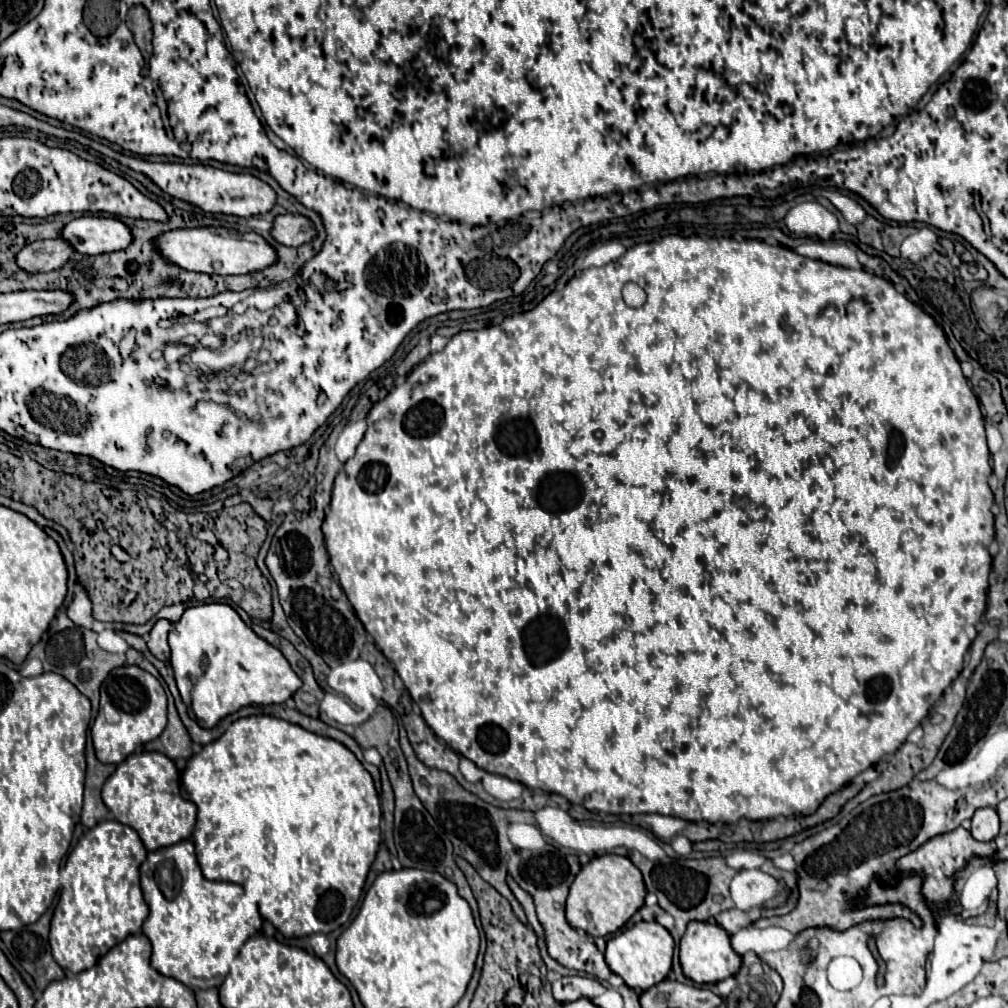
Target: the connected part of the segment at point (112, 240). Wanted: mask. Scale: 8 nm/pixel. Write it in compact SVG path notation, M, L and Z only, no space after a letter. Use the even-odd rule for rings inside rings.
M81 216L63 226L61 238L67 240L79 254L105 254L127 248L131 242L131 230L115 218Z

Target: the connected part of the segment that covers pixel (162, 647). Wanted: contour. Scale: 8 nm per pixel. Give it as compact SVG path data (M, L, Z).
M157 620L153 630L149 632L149 642L147 642L151 654L157 660L163 660L163 662L167 662L169 656L171 656L171 650L169 650L169 644L167 644L169 630L171 630L171 622L169 620Z

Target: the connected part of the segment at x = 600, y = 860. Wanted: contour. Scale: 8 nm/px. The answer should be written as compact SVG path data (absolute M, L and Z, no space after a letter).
M605 854L581 866L569 888L565 918L575 930L585 930L591 936L607 936L625 926L625 922L643 906L643 900L645 884L637 866L633 866L627 856Z

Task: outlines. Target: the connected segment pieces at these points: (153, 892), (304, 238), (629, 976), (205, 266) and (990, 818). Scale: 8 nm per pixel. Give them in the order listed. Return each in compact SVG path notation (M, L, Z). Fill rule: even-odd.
M191 840L169 846L163 852L165 856L173 858L175 868L181 872L183 888L171 902L165 902L165 896L161 894L153 876L153 862L143 862L141 890L149 906L143 932L153 946L151 966L163 976L175 978L189 988L217 988L225 980L231 962L239 954L245 940L259 932L263 918L257 910L257 904L245 898L245 892L239 884L211 882L201 874Z
M281 214L273 220L271 236L285 246L299 246L315 238L315 228L309 218L297 214Z
M635 922L633 926L627 926L619 934L607 940L607 950L605 950L605 960L607 966L619 974L629 988L639 988L639 990L649 990L651 986L659 984L661 980L667 978L671 970L671 960L673 960L673 948L675 942L667 928L663 928L659 922Z
M177 228L155 236L153 240L157 252L171 264L177 264L183 270L205 272L205 274L251 274L271 266L277 256L275 250L255 232L237 232L231 228Z
M979 808L971 818L971 834L975 840L989 842L999 834L999 816L995 808Z

